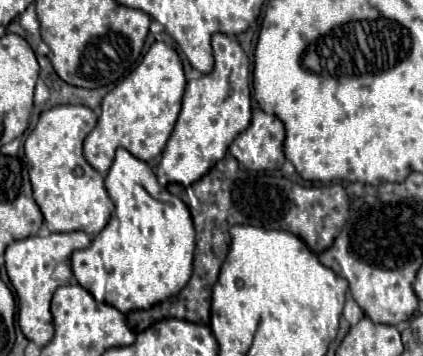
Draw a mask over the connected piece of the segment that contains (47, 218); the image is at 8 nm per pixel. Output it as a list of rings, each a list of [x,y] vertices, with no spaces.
[[[54,106],[40,114],[38,124],[26,138],[24,150],[34,200],[50,232],[82,230],[96,236],[112,216],[114,204],[104,188],[104,176],[96,172],[82,154],[84,138],[92,132],[96,122],[98,116],[88,106]]]

